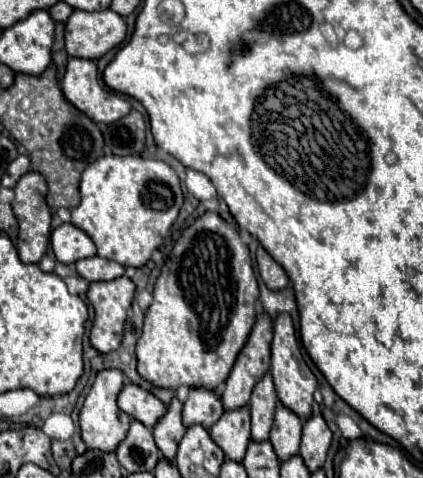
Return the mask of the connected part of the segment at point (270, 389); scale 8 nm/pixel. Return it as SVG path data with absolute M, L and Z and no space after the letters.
M267 374L255 388L249 402L251 412L251 440L267 440L271 426L273 426L273 414L277 408L277 394L271 376Z

